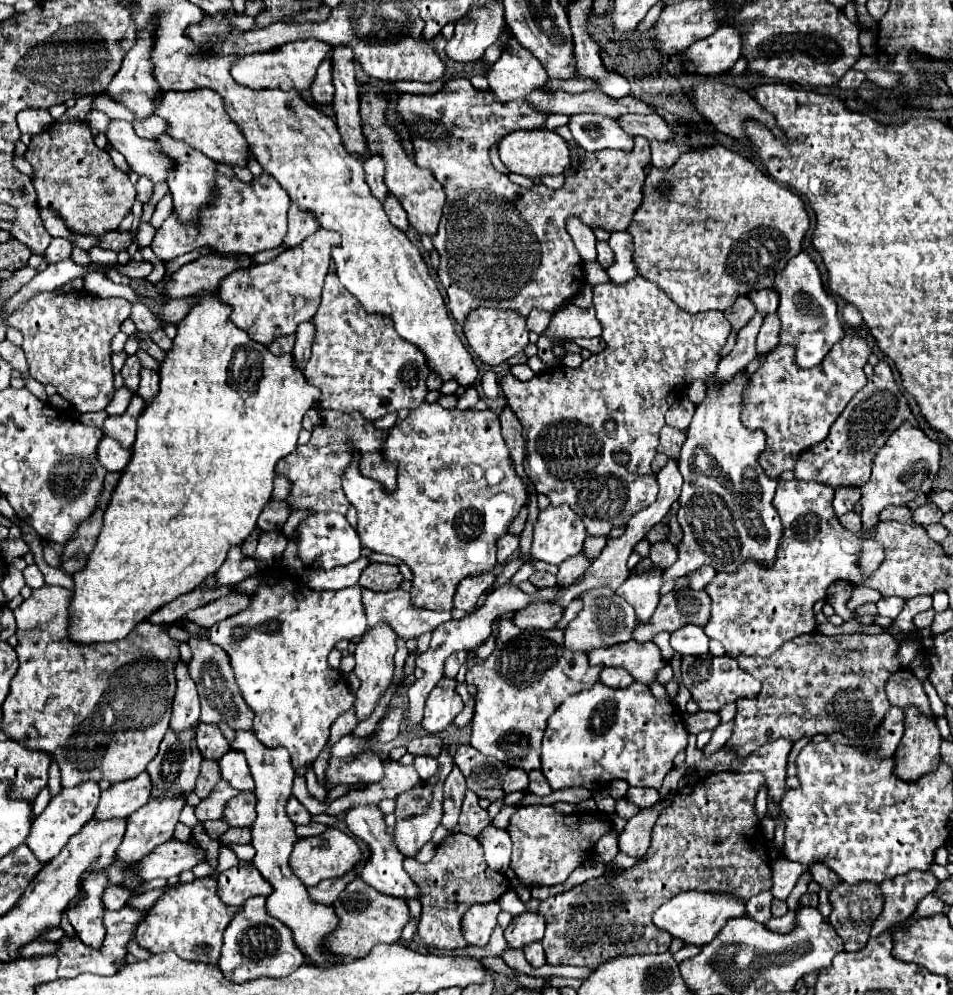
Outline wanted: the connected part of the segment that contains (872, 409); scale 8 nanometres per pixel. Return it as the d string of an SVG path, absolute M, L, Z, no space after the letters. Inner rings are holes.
M880 361L874 367L874 375L868 379L866 387L854 395L850 405L844 409L842 417L832 425L830 435L822 445L814 445L814 449L808 449L802 455L802 461L798 461L794 473L796 479L804 481L822 481L832 485L834 489L840 487L862 487L872 473L872 461L878 453L878 449L884 445L886 437L898 429L900 423L912 421L914 425L916 419L908 407L906 397L900 393L892 369L888 363Z

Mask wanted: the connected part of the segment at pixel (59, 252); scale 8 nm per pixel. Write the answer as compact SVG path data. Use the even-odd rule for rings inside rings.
M54 237L52 243L48 245L44 257L48 263L58 263L62 259L68 259L72 253L72 243L68 239L60 239L60 237Z

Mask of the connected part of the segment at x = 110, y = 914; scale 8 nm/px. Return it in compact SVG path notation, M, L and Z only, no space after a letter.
M128 905L120 911L106 911L104 919L106 919L106 939L104 939L104 945L102 949L90 949L88 945L84 945L78 937L70 939L70 937L64 937L60 941L60 949L56 951L58 959L60 959L60 967L58 967L58 975L60 977L76 977L80 973L102 973L102 975L114 975L118 971L118 961L124 961L126 959L126 945L128 941L134 937L134 931L136 931L136 925L142 921L142 913L130 909Z

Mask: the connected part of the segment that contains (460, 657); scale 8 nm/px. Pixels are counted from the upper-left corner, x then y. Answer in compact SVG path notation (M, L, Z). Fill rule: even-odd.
M462 651L462 653L456 653L454 657L450 657L450 659L446 661L446 665L444 665L444 677L456 679L456 675L458 675L458 669L460 669L460 667L462 667L462 663L466 661L466 657L468 657L468 653L466 653L466 651Z

